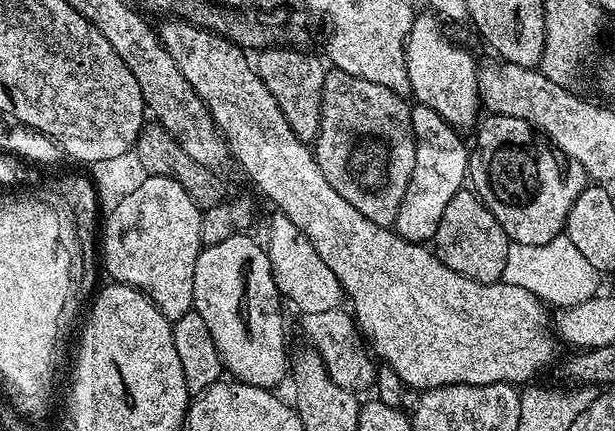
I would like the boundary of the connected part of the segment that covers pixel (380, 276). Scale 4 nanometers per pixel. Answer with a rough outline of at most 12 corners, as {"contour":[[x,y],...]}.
{"contour":[[162,44],[236,165],[328,263],[411,390],[554,357],[547,306],[364,219],[247,50]]}

